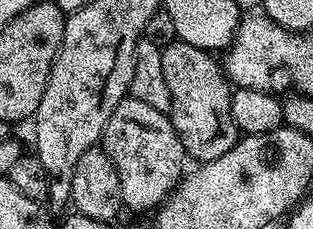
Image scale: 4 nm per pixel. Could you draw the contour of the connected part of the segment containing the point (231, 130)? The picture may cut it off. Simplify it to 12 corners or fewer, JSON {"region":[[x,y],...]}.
{"region":[[207,48],[160,50],[170,119],[196,162],[237,142],[234,91]]}

